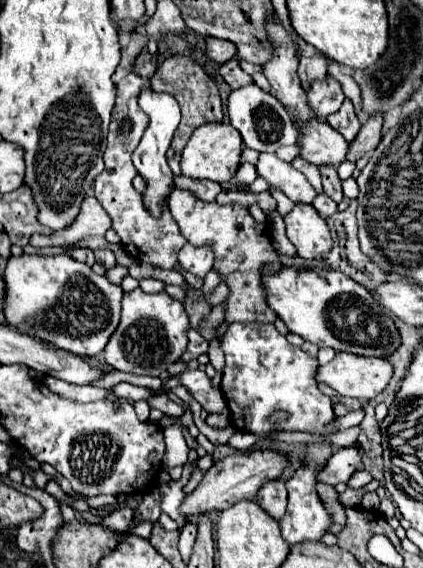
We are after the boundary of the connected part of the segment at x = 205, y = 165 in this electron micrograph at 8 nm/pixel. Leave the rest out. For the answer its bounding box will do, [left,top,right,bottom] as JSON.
[181,124,241,182]

